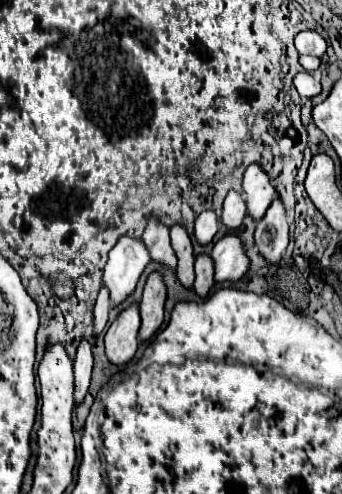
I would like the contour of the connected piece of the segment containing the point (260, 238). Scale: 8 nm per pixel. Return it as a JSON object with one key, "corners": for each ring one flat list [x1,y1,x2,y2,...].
{"corners":[[274,196,274,202,270,204,268,212,256,224,254,240,258,252,264,254,270,264,280,262,280,256,288,246,288,220,280,196]]}

